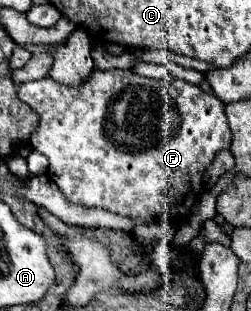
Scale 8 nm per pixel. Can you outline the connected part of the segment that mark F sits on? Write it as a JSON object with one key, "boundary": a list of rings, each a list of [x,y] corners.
{"boundary":[[[94,68],[78,86],[62,84],[50,76],[20,84],[18,98],[40,116],[40,126],[30,144],[50,160],[50,178],[54,178],[66,200],[128,216],[134,226],[162,218],[168,208],[172,208],[172,222],[184,222],[204,194],[204,172],[220,150],[230,148],[232,134],[224,116],[224,102],[174,76],[156,80],[132,70]]]}

